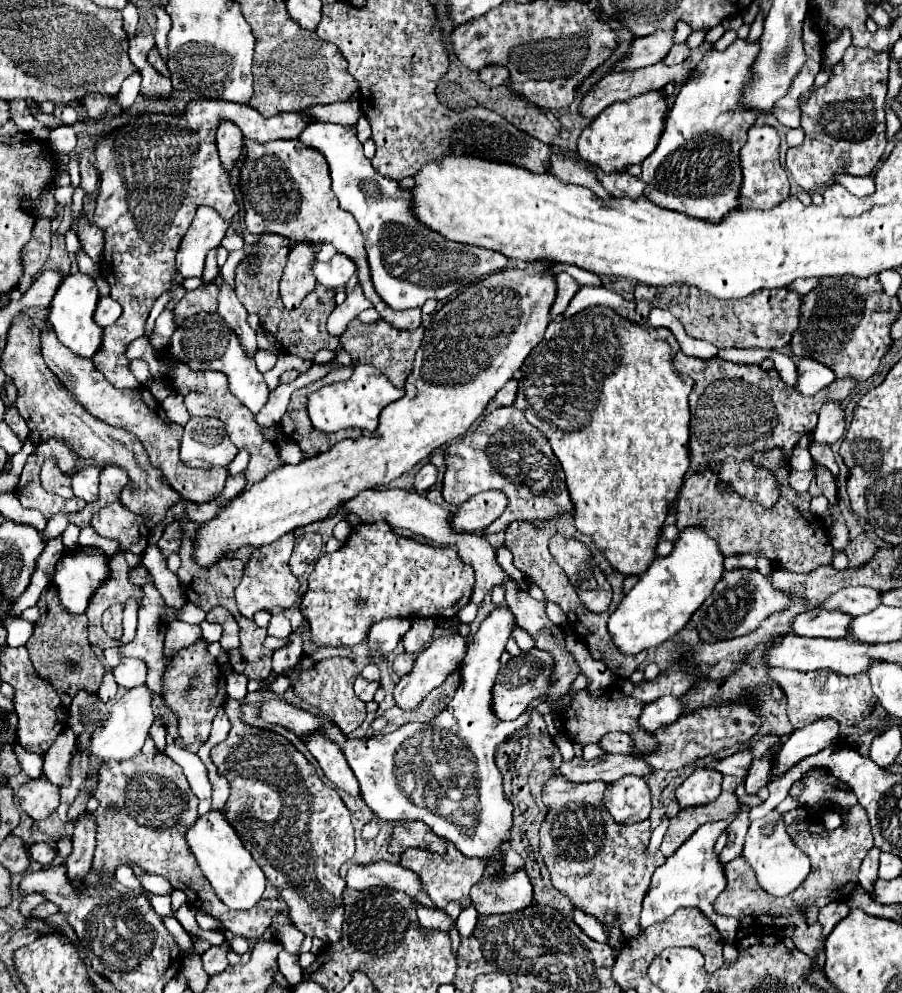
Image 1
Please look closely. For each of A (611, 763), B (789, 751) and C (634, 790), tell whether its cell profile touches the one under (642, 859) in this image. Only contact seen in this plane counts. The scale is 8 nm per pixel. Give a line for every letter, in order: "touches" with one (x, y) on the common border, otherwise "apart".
A: touches (576, 781)
B: apart
C: touches (612, 815)

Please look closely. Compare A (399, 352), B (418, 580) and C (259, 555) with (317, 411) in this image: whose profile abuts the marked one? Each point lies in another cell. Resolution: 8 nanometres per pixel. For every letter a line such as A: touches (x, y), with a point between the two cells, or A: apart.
A: touches (381, 373)
B: apart
C: apart

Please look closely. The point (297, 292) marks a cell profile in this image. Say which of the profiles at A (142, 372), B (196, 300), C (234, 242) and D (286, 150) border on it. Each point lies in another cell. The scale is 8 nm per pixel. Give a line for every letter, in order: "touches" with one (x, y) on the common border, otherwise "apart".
A: apart
B: apart
C: apart
D: touches (305, 243)

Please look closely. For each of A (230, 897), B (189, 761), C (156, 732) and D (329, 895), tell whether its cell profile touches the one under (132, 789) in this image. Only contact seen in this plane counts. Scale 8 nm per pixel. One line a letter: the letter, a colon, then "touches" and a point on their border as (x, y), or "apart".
A: touches (206, 877)
B: touches (186, 778)
C: touches (155, 745)
D: touches (287, 905)

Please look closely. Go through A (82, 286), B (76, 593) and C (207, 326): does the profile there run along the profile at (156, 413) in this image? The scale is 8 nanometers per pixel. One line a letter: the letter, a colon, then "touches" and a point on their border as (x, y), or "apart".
A: touches (65, 345)
B: apart
C: apart

